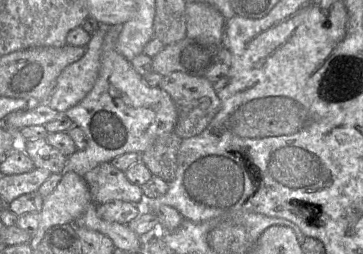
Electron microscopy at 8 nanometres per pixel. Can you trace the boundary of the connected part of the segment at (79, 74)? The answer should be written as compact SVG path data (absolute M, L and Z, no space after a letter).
M101 25L87 44L85 55L68 65L57 78L55 88L47 102L52 109L64 113L75 106L93 88L100 69L100 56L108 25Z

